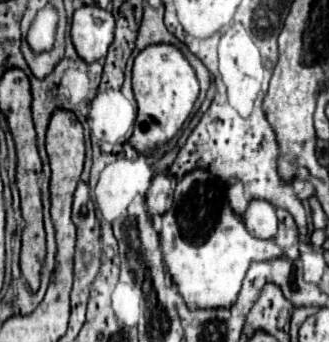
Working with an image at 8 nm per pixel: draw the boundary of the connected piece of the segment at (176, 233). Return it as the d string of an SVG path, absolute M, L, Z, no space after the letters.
M193 169L177 181L173 207L163 213L161 249L167 271L189 309L231 307L249 265L281 255L273 239L257 239L245 229L243 219L229 205L227 183L207 169Z

